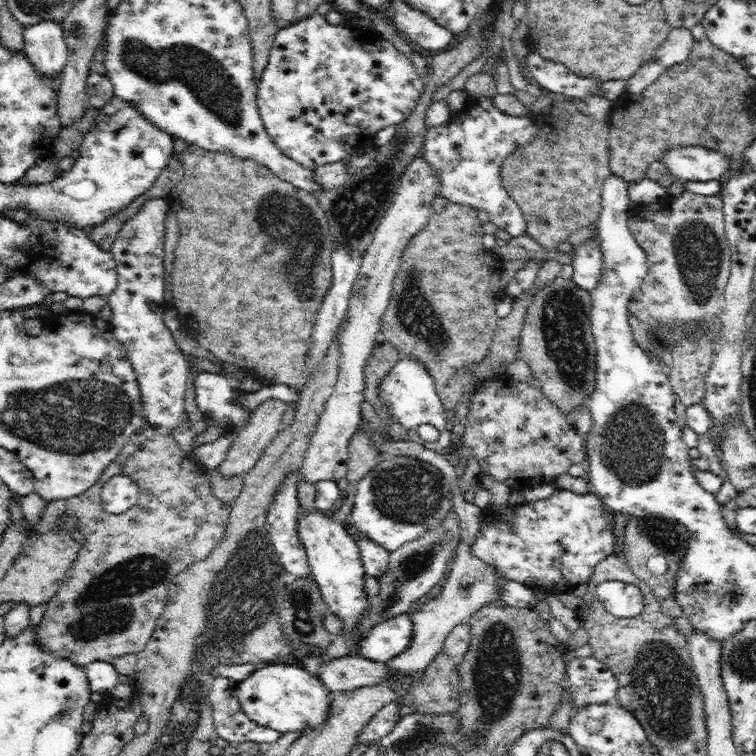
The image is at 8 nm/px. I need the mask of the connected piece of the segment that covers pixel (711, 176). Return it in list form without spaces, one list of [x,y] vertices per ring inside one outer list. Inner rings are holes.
[[[702,146],[669,149],[661,161],[670,174],[685,183],[723,181],[731,173],[728,157]]]

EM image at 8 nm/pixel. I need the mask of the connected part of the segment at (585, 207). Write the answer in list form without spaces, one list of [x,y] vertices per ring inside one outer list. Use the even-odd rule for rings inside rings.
[[[552,102],[549,109],[530,114],[538,127],[534,142],[519,147],[506,157],[501,168],[503,187],[522,210],[527,224],[527,233],[548,253],[558,251],[558,244],[566,242],[570,233],[580,226],[594,225],[602,211],[601,192],[612,174],[609,168],[609,125],[597,121],[587,112],[582,113],[575,103]]]

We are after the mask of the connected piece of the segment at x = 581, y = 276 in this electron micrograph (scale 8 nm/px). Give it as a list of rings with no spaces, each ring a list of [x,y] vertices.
[[[592,238],[586,244],[573,247],[573,280],[576,286],[593,291],[602,282],[604,263],[599,238]]]

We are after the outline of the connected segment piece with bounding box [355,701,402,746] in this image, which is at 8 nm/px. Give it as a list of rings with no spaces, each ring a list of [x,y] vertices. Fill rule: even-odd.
[[[392,701],[384,705],[373,716],[373,719],[362,729],[360,736],[356,739],[355,745],[364,744],[367,742],[369,746],[378,742],[380,738],[384,738],[386,734],[390,734],[390,730],[396,726],[396,722],[400,720],[400,708],[402,704],[399,701]]]

